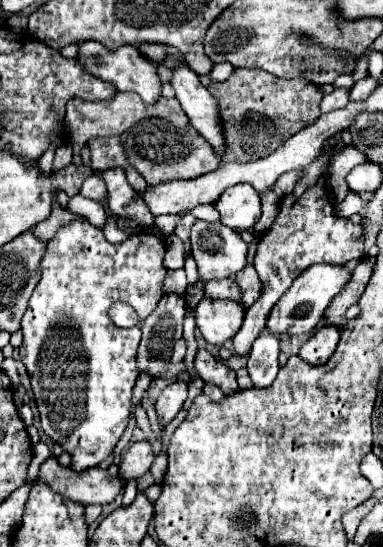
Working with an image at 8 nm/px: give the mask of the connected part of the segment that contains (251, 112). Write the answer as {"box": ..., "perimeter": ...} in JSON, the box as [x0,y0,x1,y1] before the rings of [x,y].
{"box":[208,68,322,164],"perimeter":[[[236,68],[226,82],[212,82],[208,90],[218,102],[222,134],[226,134],[226,154],[220,156],[220,164],[244,164],[270,156],[288,136],[310,126],[320,116],[318,104],[322,94],[306,78],[288,80],[258,68]]]}

